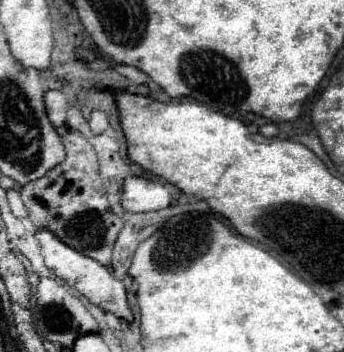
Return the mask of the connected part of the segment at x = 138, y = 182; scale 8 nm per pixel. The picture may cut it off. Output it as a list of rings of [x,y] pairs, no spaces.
[[[127,176],[123,182],[121,204],[127,212],[151,212],[171,204],[171,194],[159,180],[143,176]]]

